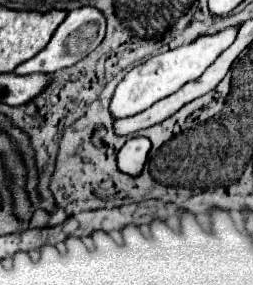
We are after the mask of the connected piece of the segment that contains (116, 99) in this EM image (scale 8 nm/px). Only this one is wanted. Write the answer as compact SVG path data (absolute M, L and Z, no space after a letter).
M231 26L219 34L213 34L213 36L199 36L197 40L193 40L191 44L183 44L175 50L167 50L167 52L161 52L153 58L149 58L147 62L135 66L115 88L113 92L113 98L111 98L111 104L109 104L109 114L113 114L113 120L119 120L119 118L127 118L127 116L133 116L133 114L139 114L143 110L147 110L149 106L153 106L157 100L165 98L165 96L171 96L173 92L177 92L181 86L185 86L189 80L195 80L199 78L205 68L225 50L229 48L229 44L235 40L235 34L237 34L237 26Z

